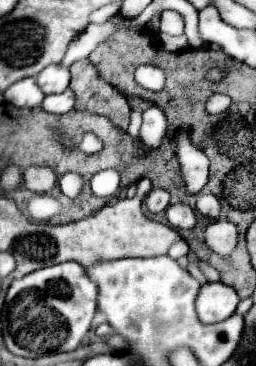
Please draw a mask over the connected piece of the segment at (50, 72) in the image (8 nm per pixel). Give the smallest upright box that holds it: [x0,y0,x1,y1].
[37,65,69,95]

